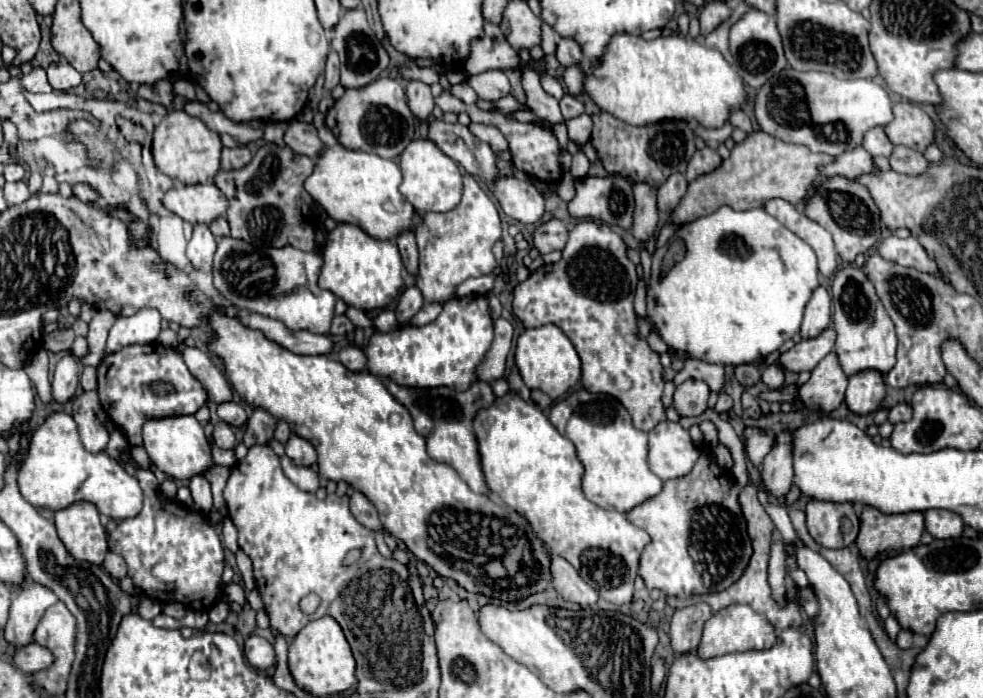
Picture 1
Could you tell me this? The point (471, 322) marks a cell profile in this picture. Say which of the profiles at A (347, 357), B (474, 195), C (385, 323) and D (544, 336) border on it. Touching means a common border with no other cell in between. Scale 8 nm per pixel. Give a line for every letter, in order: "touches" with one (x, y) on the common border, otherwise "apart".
A: touches (366, 358)
B: touches (449, 300)
C: touches (385, 332)
D: apart

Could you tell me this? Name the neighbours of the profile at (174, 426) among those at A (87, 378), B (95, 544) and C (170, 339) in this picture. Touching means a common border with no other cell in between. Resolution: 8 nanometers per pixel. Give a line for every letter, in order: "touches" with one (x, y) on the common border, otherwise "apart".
A: apart
B: apart
C: apart

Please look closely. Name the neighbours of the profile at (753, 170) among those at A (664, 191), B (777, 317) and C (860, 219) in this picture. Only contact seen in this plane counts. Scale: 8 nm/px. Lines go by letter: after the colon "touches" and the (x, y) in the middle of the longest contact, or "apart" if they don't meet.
A: touches (680, 199)
B: touches (719, 208)
C: touches (812, 191)

